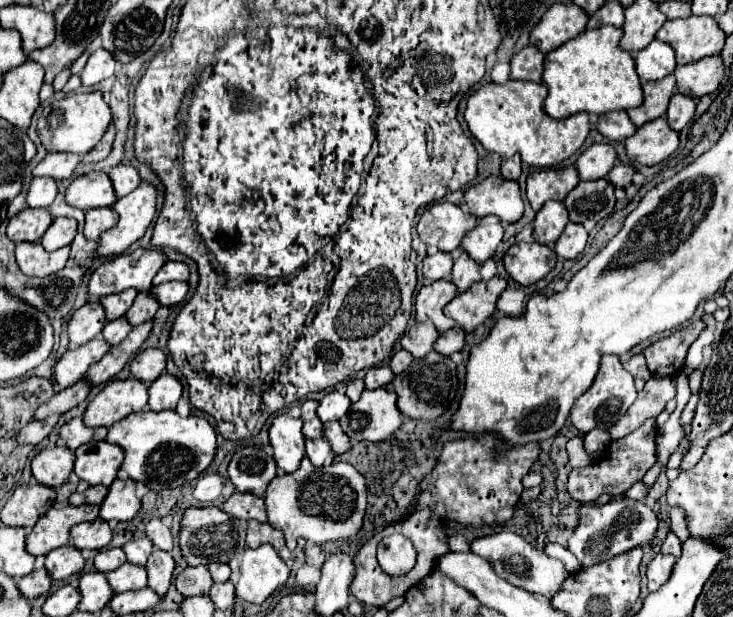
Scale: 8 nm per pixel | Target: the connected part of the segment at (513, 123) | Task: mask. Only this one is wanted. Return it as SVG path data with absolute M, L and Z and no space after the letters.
M508 80L506 84L484 84L468 98L464 118L468 122L472 136L478 138L488 152L496 152L502 158L512 158L516 152L520 152L522 162L536 168L548 168L568 160L572 154L580 150L580 146L590 134L590 122L588 114L584 112L578 116L570 116L566 120L554 120L546 116L546 96L548 88L542 82L532 84Z

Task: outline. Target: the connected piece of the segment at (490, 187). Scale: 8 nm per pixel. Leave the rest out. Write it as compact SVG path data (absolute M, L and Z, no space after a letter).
M490 176L480 184L470 186L464 194L464 200L470 208L470 214L476 218L494 214L504 224L512 224L524 214L518 182L506 180L502 176Z

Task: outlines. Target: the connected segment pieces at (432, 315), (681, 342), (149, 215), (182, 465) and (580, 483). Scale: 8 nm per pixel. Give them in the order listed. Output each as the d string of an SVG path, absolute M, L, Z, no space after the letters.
M438 280L438 282L432 282L428 286L422 286L420 292L416 294L416 302L414 302L416 320L418 322L430 320L438 328L438 332L450 330L456 322L446 318L442 310L456 294L458 294L456 286L448 280Z
M696 320L688 324L682 330L676 330L672 336L654 342L644 350L646 364L652 376L676 376L680 368L684 366L686 352L690 344L700 336L700 332L706 328L702 320Z
M144 180L136 190L118 198L112 208L118 212L120 220L114 228L106 230L100 236L98 256L118 256L126 252L136 240L140 240L156 216L156 200L158 188Z
M174 410L132 412L110 428L106 440L124 448L126 458L122 470L126 470L132 480L144 482L156 492L196 480L212 466L216 456L216 432L210 422L200 416L182 418Z
M646 420L642 428L636 428L632 434L614 440L614 450L608 452L610 456L602 458L600 462L584 468L576 468L568 476L568 492L570 496L584 504L596 502L600 496L620 496L624 494L634 482L638 482L654 464L656 464L656 424L654 420Z

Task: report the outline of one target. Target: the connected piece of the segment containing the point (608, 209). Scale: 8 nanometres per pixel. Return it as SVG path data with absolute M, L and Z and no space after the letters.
M608 180L580 182L564 200L572 222L600 222L614 212L614 186Z

